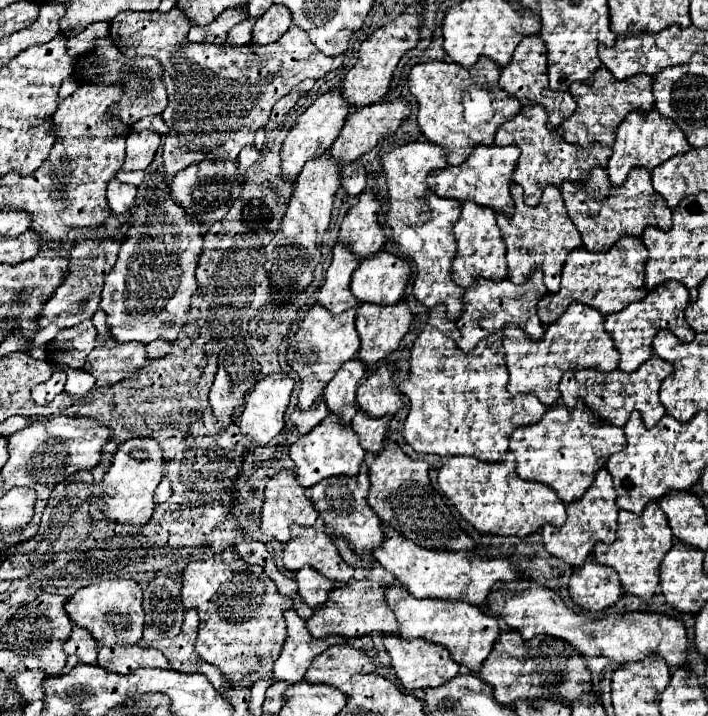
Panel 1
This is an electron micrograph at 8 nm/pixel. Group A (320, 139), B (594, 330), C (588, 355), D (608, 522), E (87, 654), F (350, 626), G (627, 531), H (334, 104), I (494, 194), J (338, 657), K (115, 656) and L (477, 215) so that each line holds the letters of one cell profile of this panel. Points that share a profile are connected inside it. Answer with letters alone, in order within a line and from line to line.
A H
B C
D
E
F
G
I
J
K
L

